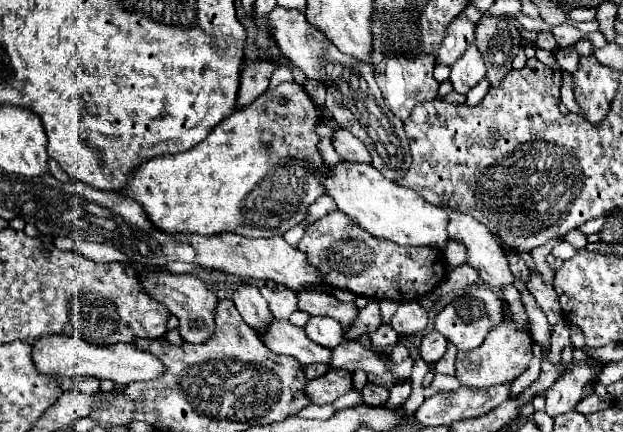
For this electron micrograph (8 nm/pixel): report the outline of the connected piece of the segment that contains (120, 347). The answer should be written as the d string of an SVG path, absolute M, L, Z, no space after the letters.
M48 334L36 342L32 342L32 360L40 374L52 376L80 376L80 378L108 378L120 386L138 380L152 380L164 372L164 366L158 358L148 352L138 350L134 344L110 344L110 346L94 346L82 338L66 336L66 334Z

